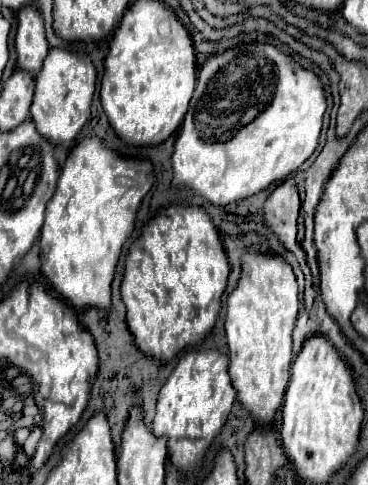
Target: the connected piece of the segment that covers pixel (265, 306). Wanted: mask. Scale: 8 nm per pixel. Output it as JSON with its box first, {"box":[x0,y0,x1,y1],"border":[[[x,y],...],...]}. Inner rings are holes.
{"box":[225,253,299,427],"border":[[[245,253],[241,257],[243,273],[235,287],[235,291],[227,297],[227,319],[225,319],[225,333],[229,343],[229,375],[233,377],[233,387],[237,391],[237,401],[243,405],[245,411],[261,425],[269,427],[275,419],[275,413],[283,401],[287,383],[289,383],[289,369],[293,359],[291,347],[291,329],[295,327],[299,315],[299,287],[289,263],[285,263],[277,255],[261,255],[261,253]]]}

